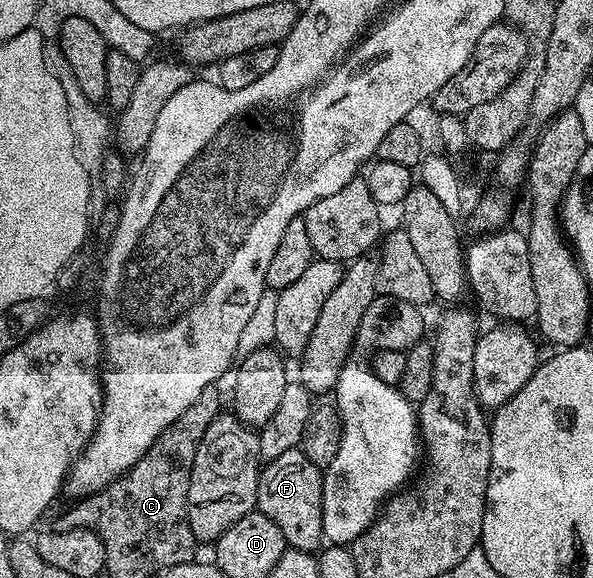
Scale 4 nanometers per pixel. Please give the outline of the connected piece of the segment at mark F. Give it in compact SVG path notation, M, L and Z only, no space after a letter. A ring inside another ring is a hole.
M299 449L282 453L282 457L269 459L263 464L260 472L260 484L256 494L258 510L278 529L282 529L285 544L293 551L321 550L325 542L322 525L324 471L306 453Z

